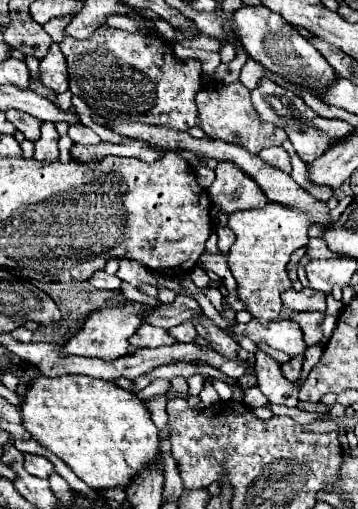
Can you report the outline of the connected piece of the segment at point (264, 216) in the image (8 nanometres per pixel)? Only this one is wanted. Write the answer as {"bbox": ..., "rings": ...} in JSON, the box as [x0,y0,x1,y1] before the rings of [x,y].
{"bbox":[228,202,310,322],"rings":[[[268,202],[262,208],[238,210],[228,214],[228,226],[236,234],[236,242],[228,250],[228,266],[238,282],[238,298],[246,302],[248,312],[260,322],[270,322],[278,318],[282,310],[282,292],[292,288],[286,274],[286,264],[290,254],[302,246],[308,246],[310,218],[296,208]]]}

